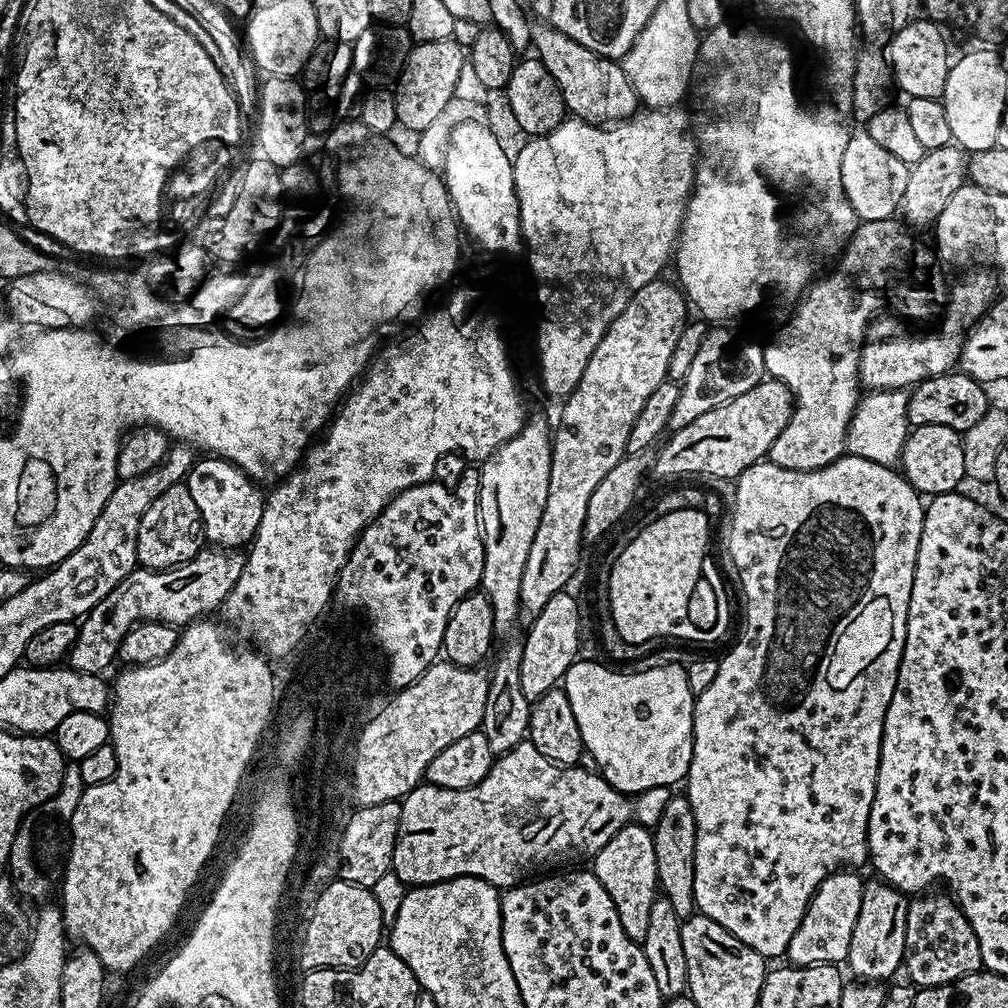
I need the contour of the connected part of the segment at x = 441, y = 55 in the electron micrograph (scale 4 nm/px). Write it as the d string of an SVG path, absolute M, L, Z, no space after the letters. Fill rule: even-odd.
M454 39L442 42L413 43L408 50L408 57L399 65L400 77L394 83L396 105L398 106L397 125L409 128L413 134L426 130L438 122L438 114L446 110L446 102L456 95L458 73L466 66L466 50L458 46Z

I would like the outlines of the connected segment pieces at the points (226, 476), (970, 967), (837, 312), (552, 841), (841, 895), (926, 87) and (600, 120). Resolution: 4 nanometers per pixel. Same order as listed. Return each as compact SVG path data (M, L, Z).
M219 458L204 459L208 460L197 459L186 477L190 498L194 498L194 506L198 506L203 539L218 548L243 549L251 545L258 522L262 522L265 493L237 464Z
M932 894L917 895L909 903L906 918L906 946L902 968L905 973L908 971L907 979L917 989L953 984L958 978L979 972L982 968L978 938L960 905L948 894L928 895Z
M896 218L857 223L854 234L835 261L836 269L833 272L825 271L808 285L807 292L800 297L796 307L791 309L789 316L792 317L773 334L772 341L764 344L765 373L788 387L793 402L786 430L774 438L774 444L768 451L767 459L771 463L786 466L786 470L818 470L845 455L848 430L853 427L862 400L860 355L864 349L868 326L877 313L887 309L884 308L887 304L897 308L892 310L909 321L935 321L943 313L950 299L950 284L949 281L944 281L945 269L935 251L911 235L915 236Z
M525 738L518 746L514 746L509 752L495 757L492 761L492 768L484 778L476 785L471 785L466 789L444 789L438 787L419 786L403 799L400 800L400 821L398 822L398 834L396 835L396 845L392 855L392 872L404 883L405 886L419 886L422 884L433 884L449 880L455 876L477 876L486 882L490 882L498 890L515 888L517 884L527 881L533 874L539 873L543 864L556 864L559 860L580 860L584 855L595 854L599 848L606 846L622 826L639 822L645 826L654 826L658 818L662 818L662 810L666 807L670 792L668 788L651 788L639 793L636 800L631 804L629 797L623 792L619 792L614 786L610 786L604 781L603 775L599 771L591 770L587 772L584 766L561 766L552 764L532 744L531 740Z
M841 870L831 872L818 886L808 903L806 914L790 938L786 953L789 965L805 968L811 964L835 964L847 961L850 950L850 934L854 934L854 922L858 922L858 910L862 910L862 890L865 881L860 880L859 871Z
M913 18L906 26L902 26L902 30L898 30L898 34L894 34L894 38L888 43L886 55L888 65L892 68L892 79L895 87L905 92L905 97L935 100L943 97L950 67L944 32L945 29L934 20Z
M536 22L530 31L530 44L533 49L536 47L535 55L546 66L546 70L550 70L550 78L558 82L565 109L575 119L603 125L605 122L619 122L636 115L636 91L630 78L626 78L623 63L600 56L594 50L586 50L586 46L562 34L562 30L551 28L543 22Z

